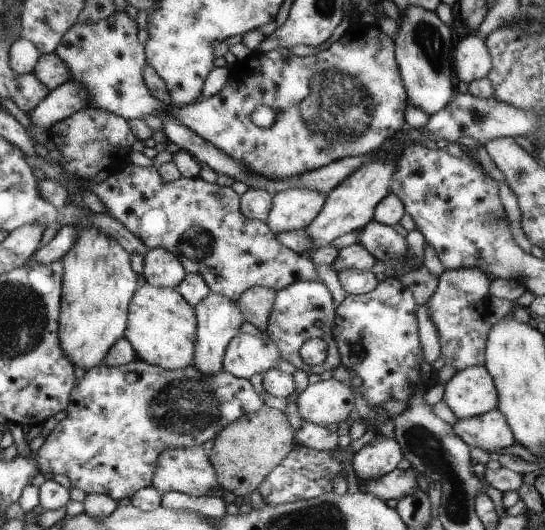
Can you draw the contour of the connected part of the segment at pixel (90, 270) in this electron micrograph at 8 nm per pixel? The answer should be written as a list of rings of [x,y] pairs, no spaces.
[[[86,226],[79,227],[76,242],[61,260],[65,273],[58,320],[60,347],[74,365],[86,371],[102,365],[110,347],[125,337],[138,274],[130,267],[130,253],[114,236]]]

